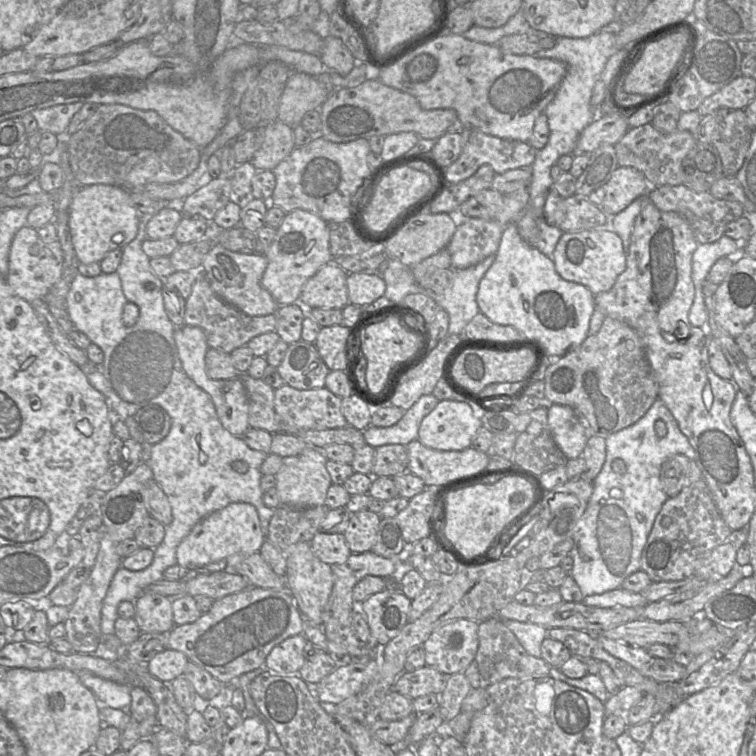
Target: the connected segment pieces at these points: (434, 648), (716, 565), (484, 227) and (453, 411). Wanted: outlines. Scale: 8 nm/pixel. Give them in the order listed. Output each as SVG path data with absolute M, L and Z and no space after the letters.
M455 619L434 630L423 643L426 666L446 676L464 673L478 650L478 626L474 620Z
M746 528L732 531L724 543L711 550L704 559L700 559L695 576L707 581L726 576L736 566L737 551L746 544L747 537Z
M470 218L457 226L446 247L451 255L451 268L464 269L496 255L503 229L498 222L481 218Z
M442 400L423 419L417 440L434 450L464 450L472 446L481 426L481 419L475 417L469 404Z

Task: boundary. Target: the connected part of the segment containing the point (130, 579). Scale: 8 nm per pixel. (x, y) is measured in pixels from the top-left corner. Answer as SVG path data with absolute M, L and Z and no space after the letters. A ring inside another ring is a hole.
M155 200L151 211L140 214L137 235L122 249L121 263L116 272L109 274L102 272L95 277L86 277L78 273L65 298L67 312L74 328L83 332L104 353L102 373L107 381L104 396L108 400L109 407L117 413L120 420L134 416L141 407L148 404L161 406L171 418L168 435L152 445L149 466L153 472L153 479L169 500L173 519L169 525L165 526L164 539L153 549L154 558L147 568L131 571L121 566L114 574L101 609L103 635L115 634L115 621L119 617L117 608L122 601L135 601L149 585L163 579L163 573L167 568L177 564L178 545L201 519L231 503L249 503L257 509L261 529L266 538L269 523L275 511L263 503L263 491L260 487L262 478L260 467L267 455L249 448L241 437L232 435L223 427L210 396L197 386L182 368L174 340L176 327L168 318L164 308L163 280L153 272L150 258L142 249L142 242L147 238L148 221L158 211L167 207L168 203L169 201L165 200ZM127 301L136 304L139 308L138 320L131 327L125 326L122 321L123 307Z

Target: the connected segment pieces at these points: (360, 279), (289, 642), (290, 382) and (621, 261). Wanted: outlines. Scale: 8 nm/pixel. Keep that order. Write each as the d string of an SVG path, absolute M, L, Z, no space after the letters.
M378 269L377 273L348 273L346 284L349 303L358 307L376 301L384 296L386 290L386 283Z
M303 634L285 639L271 650L265 668L281 676L298 675L304 664L304 651L308 644Z
M302 340L289 345L277 370L284 384L297 390L325 387L330 372L314 343Z
M610 227L563 232L554 250L553 262L557 273L564 280L582 284L594 295L610 290L617 277L626 269L626 255L622 240Z

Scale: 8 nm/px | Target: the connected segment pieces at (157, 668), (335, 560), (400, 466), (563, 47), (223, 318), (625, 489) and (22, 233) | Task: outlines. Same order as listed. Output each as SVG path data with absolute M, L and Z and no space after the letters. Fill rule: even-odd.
M165 649L156 654L146 666L151 675L170 684L175 678L183 676L188 662L189 659L183 652Z
M317 532L310 547L322 562L330 566L344 563L352 554L343 533Z
M386 445L375 449L372 477L395 477L408 469L408 451L404 445Z
M615 19L601 27L597 33L585 38L557 37L554 47L541 49L533 55L537 58L559 60L566 65L566 74L555 97L543 111L548 119L549 140L542 149L537 150L535 160L530 166L532 176L529 185L529 205L539 218L543 218L545 214L546 198L554 183L550 174L551 167L562 155L575 152L581 132L598 116L598 110L592 108L590 104L592 90L608 59L617 52L615 48L616 35L623 27L624 25Z
M198 270L195 272L195 282L192 291L186 300L184 325L201 328L207 339L209 348L215 348L231 353L237 348L246 346L253 338L274 332L276 329L276 315L249 316L237 308L220 299L211 288L205 274Z
M659 398L636 423L606 438L606 459L593 481L593 493L587 508L574 528L574 545L569 552L573 559L570 575L579 586L583 598L620 588L627 577L641 569L642 552L655 518L669 498L662 486L661 469L676 454L685 455L689 460L695 461L695 451L688 438L680 431L672 413ZM658 420L662 420L667 427L664 437L658 437L655 432L654 426Z
M25 225L14 236L9 253L9 271L6 282L18 297L33 302L44 299L51 288L62 278L63 252L58 240L45 243L37 230Z

